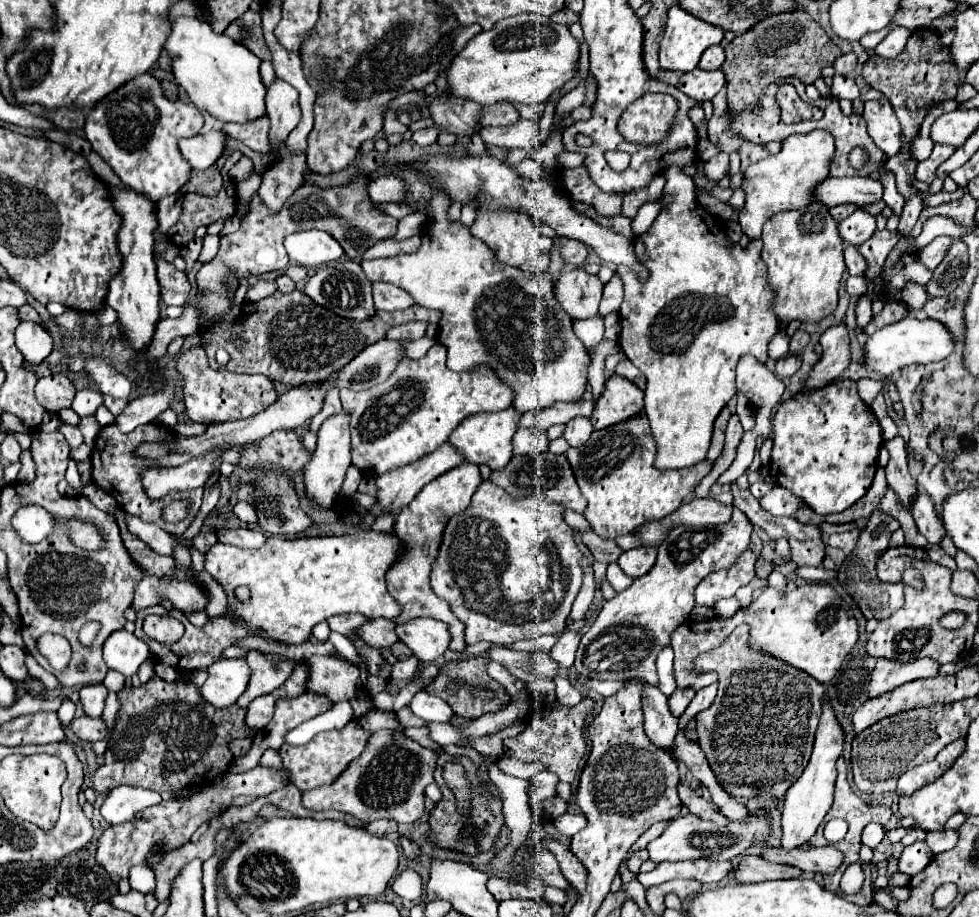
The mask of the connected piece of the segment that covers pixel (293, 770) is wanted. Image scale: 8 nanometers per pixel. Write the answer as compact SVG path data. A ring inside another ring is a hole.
M349 721L343 729L335 731L323 731L323 739L311 739L307 745L283 745L279 749L279 755L283 759L283 765L287 767L289 781L295 783L301 791L309 791L317 785L327 785L337 779L337 775L355 759L363 753L365 743L369 739L369 731L363 731L359 723Z

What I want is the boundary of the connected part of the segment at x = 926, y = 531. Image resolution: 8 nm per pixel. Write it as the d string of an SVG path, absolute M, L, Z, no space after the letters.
M925 493L915 495L915 503L911 503L911 515L917 523L917 529L927 537L927 541L931 545L937 545L941 541L941 537L945 535L945 531L943 531L943 525L935 513L931 497Z

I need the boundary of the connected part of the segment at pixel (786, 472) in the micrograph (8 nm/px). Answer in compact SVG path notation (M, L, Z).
M839 379L811 395L795 393L779 405L773 429L769 475L773 483L795 493L815 513L841 513L867 493L883 439L875 417L857 395L855 381Z

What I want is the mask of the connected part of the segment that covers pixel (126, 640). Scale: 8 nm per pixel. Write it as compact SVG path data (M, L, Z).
M119 629L109 635L107 643L103 645L103 659L109 669L131 677L137 673L139 665L149 657L149 647L143 639Z

